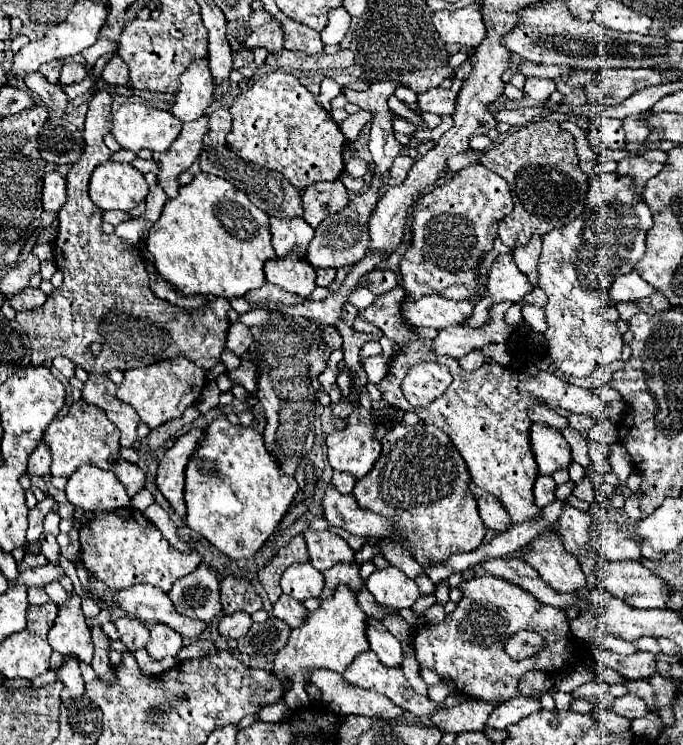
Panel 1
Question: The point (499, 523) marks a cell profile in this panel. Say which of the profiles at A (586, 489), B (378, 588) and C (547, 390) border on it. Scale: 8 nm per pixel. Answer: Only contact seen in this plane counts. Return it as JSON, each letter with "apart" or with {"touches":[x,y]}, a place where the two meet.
{"A":"apart","B":"apart","C":{"touches":[494,497]}}

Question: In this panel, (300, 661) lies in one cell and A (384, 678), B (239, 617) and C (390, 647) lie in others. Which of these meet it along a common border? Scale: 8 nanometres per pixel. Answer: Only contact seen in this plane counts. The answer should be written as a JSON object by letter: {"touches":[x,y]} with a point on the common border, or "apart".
{"A":{"touches":[354,660]},"B":"apart","C":{"touches":[366,634]}}

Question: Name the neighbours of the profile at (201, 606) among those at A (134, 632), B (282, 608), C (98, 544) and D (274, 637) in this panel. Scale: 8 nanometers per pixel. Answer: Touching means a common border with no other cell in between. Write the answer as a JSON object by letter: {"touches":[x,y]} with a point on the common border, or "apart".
{"A":"apart","B":"apart","C":{"touches":[184,575]},"D":"apart"}

